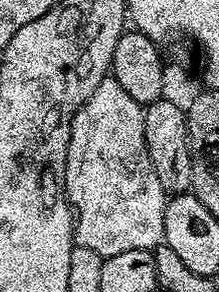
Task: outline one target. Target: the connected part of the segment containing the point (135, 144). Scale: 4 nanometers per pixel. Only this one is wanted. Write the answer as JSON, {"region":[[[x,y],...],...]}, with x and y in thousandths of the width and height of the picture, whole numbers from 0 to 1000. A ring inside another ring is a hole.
{"region":[[[493,271],[452,288],[443,312],[425,312],[425,325],[406,325],[393,353],[342,387],[342,404],[324,425],[324,473],[306,507],[306,568],[297,572],[297,640],[306,644],[306,685],[324,692],[342,747],[333,795],[356,836],[443,860],[470,880],[511,880],[516,873],[543,873],[553,860],[598,860],[607,853],[703,856],[712,839],[749,836],[753,723],[763,719],[772,668],[735,640],[735,613],[717,613],[717,586],[699,586],[699,545],[680,545],[680,503],[662,490],[658,384],[658,363],[635,360],[626,339],[607,339],[607,325],[589,325],[589,312],[571,312],[571,298],[553,298],[553,284],[521,271]]]}

